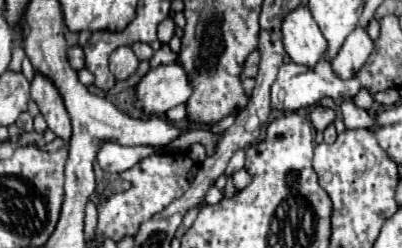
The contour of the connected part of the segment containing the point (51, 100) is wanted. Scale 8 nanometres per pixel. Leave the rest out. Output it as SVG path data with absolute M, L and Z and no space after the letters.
M35 73L31 81L31 99L39 105L41 113L45 115L49 129L57 137L63 137L65 141L69 141L71 119L63 105L63 97L59 97L59 89L55 89L55 85L47 81L47 77L39 77L39 73Z

